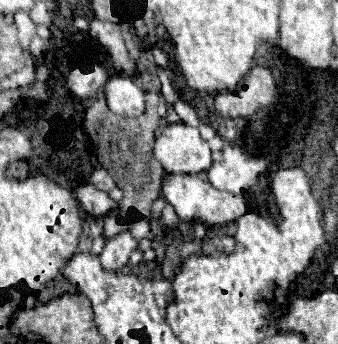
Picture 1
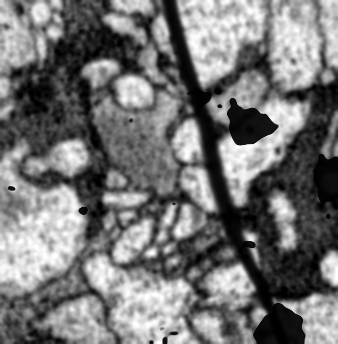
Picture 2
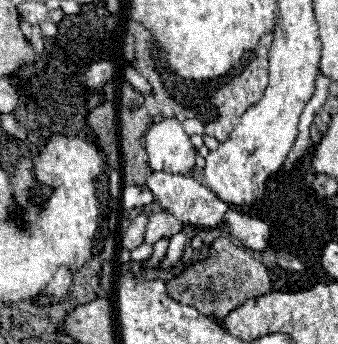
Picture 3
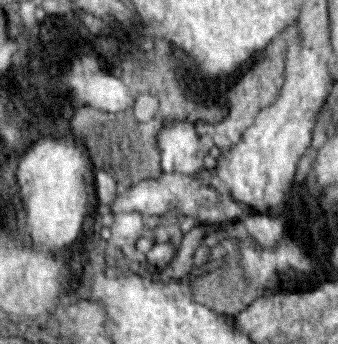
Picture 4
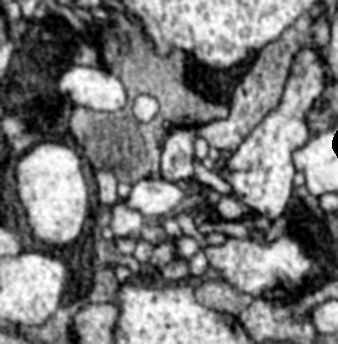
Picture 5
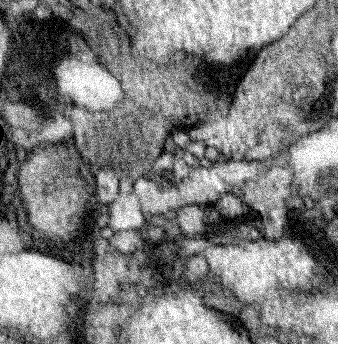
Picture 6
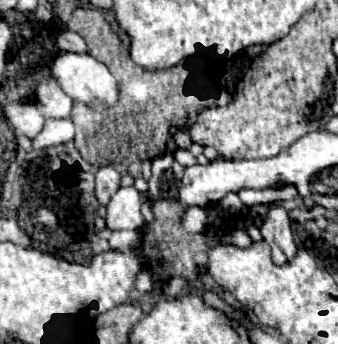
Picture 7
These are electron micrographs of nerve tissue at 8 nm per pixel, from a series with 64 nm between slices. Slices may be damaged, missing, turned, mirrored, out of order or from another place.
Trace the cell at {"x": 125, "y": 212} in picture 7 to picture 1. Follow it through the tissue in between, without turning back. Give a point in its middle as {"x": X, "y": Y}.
{"x": 116, "y": 254}

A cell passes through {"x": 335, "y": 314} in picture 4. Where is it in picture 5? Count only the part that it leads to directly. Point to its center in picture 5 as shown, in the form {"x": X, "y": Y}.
{"x": 328, "y": 317}

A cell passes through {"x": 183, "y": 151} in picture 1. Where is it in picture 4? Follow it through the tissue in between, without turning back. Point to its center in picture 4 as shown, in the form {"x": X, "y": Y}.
{"x": 180, "y": 155}

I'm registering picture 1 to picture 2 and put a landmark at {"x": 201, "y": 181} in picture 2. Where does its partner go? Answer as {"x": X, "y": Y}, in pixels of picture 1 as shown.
{"x": 180, "y": 188}

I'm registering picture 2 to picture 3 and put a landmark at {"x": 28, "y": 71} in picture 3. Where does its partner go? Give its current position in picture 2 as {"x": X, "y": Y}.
{"x": 29, "y": 67}

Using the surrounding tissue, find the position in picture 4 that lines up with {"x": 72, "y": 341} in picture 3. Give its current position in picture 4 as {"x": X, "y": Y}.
{"x": 54, "y": 341}

